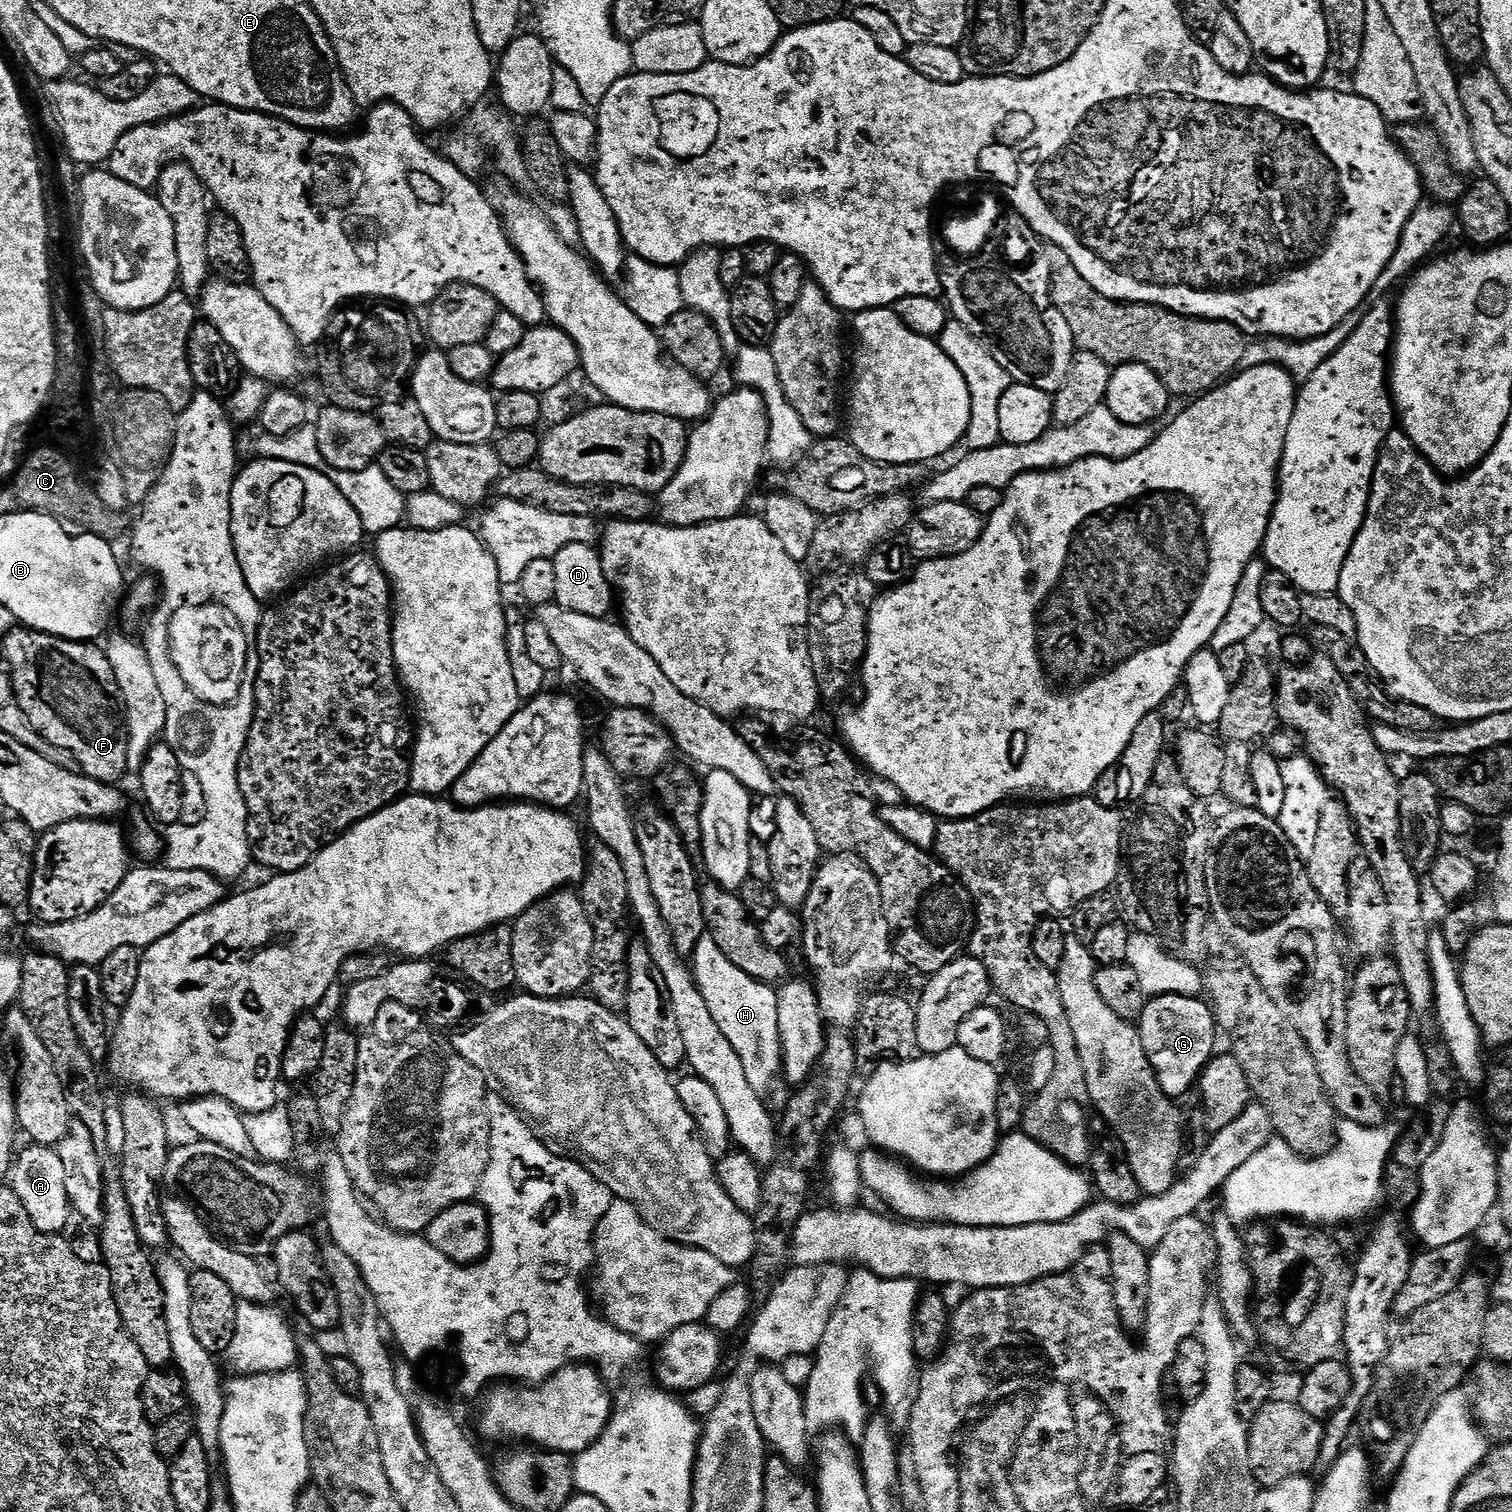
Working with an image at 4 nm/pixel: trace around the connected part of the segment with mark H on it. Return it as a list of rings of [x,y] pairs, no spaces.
[[[705,934],[698,942],[696,951],[690,957],[690,967],[695,975],[696,984],[700,987],[702,998],[706,998],[706,1006],[710,1006],[710,1014],[714,1014],[714,1022],[718,1022],[718,1030],[726,1034],[730,1046],[742,1058],[742,1070],[746,1070],[746,1079],[750,1086],[758,1095],[767,1097],[768,1091],[779,1081],[782,1076],[782,1057],[780,1054],[780,1031],[778,1030],[778,998],[776,997],[777,989],[770,984],[763,984],[750,974],[738,970],[722,950],[718,950],[718,942],[714,942],[711,936]]]

